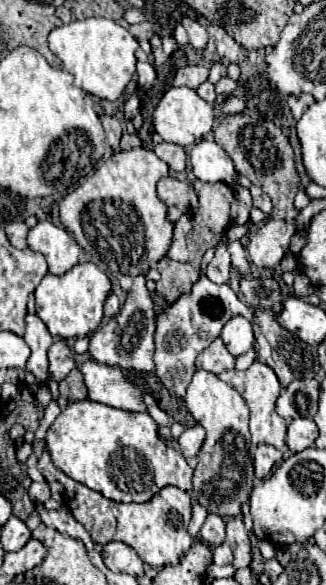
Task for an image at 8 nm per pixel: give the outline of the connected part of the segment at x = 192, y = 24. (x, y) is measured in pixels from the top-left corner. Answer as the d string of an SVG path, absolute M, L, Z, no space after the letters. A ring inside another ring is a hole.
M183 17L181 23L183 23L183 27L185 27L187 33L189 33L189 43L191 43L195 49L205 49L205 45L207 45L207 29L205 29L203 25L199 25L197 21L189 19L189 17Z

